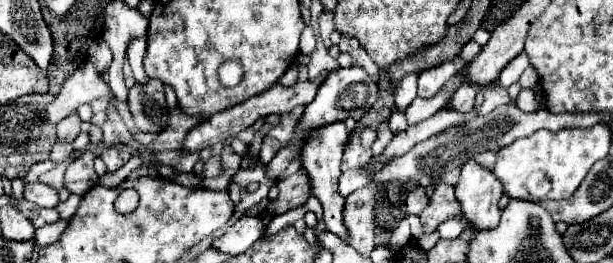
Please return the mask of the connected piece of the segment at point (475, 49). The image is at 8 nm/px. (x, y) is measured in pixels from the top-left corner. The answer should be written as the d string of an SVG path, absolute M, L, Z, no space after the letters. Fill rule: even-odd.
M469 41L465 47L463 47L463 51L461 51L461 59L465 59L465 63L471 63L477 55L479 55L479 51L481 51L481 45L477 45L475 41Z

